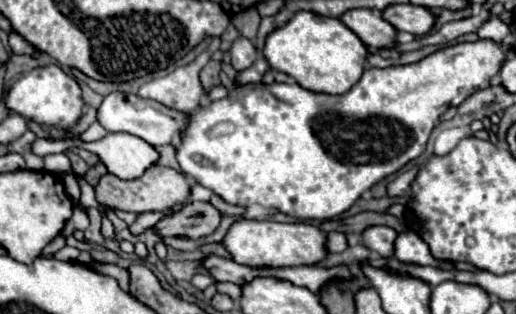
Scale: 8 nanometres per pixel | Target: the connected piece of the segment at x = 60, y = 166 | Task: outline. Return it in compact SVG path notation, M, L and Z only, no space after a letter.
M48 154L44 156L44 162L46 162L46 170L52 174L66 174L72 168L70 158L66 154Z

